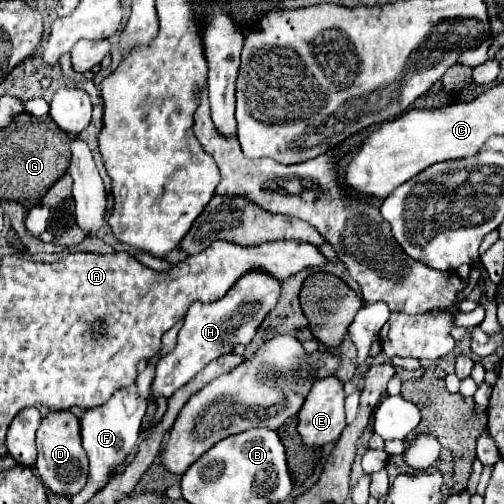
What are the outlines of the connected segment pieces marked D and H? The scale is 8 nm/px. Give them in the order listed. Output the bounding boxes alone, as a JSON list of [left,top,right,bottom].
[[36,411,88,495],[150,269,282,399]]

